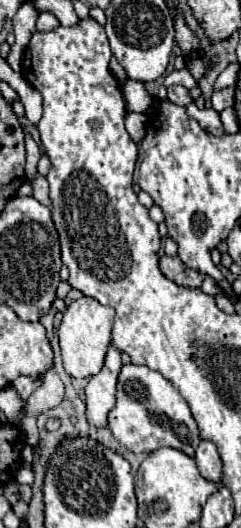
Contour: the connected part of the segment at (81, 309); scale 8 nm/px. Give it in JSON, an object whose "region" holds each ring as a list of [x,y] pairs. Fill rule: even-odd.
{"region":[[[82,296],[74,300],[62,314],[60,326],[58,326],[58,340],[62,348],[64,358],[64,370],[74,378],[90,378],[100,372],[106,348],[110,344],[110,330],[114,322],[114,310],[110,306],[100,304],[94,298]]]}

